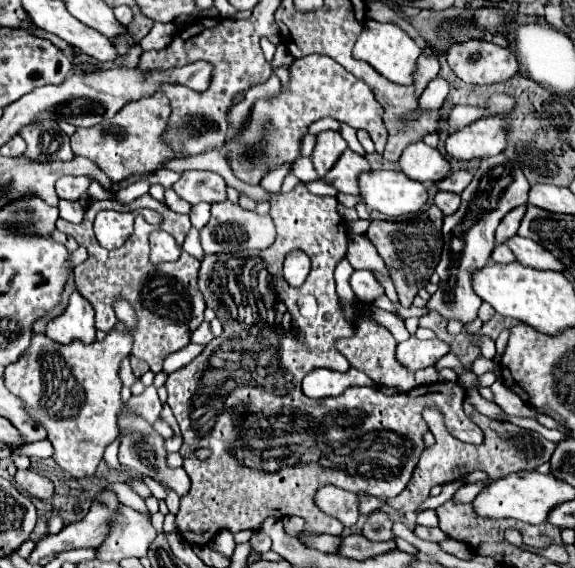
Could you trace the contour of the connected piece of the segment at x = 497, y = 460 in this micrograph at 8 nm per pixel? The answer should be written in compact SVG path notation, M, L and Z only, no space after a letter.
M464 402L464 412L484 432L484 442L478 444L478 446L476 444L464 444L464 442L456 440L454 436L450 436L446 432L446 428L434 430L436 444L432 448L426 448L420 454L420 460L414 468L414 474L412 474L412 480L408 482L408 486L396 498L386 500L388 506L392 506L402 516L412 518L418 512L418 506L430 496L432 486L446 484L446 482L452 482L452 480L460 480L466 474L470 474L472 470L484 470L490 478L500 478L500 476L506 476L506 474L518 472L518 470L534 470L536 466L550 460L550 454L554 452L556 444L542 438L538 432L524 430L524 428L514 426L510 422L492 420L492 418L480 414L468 402Z

